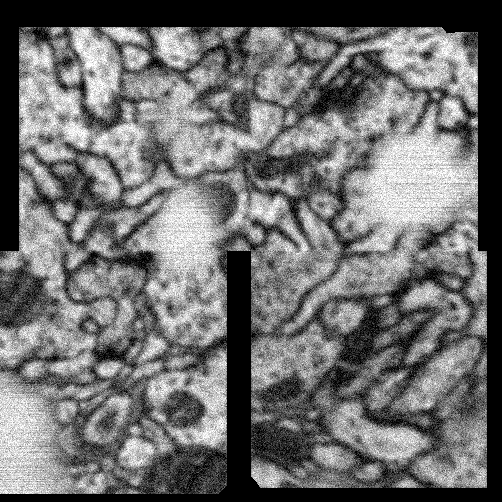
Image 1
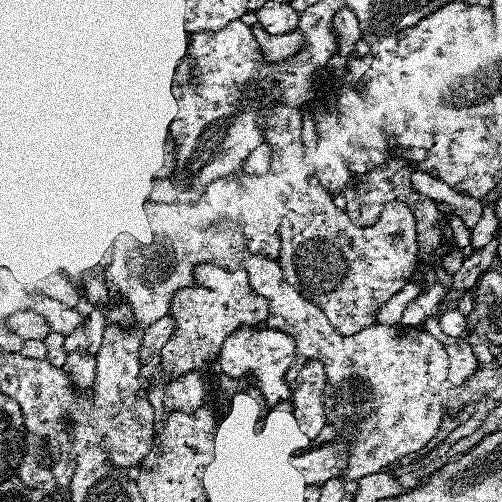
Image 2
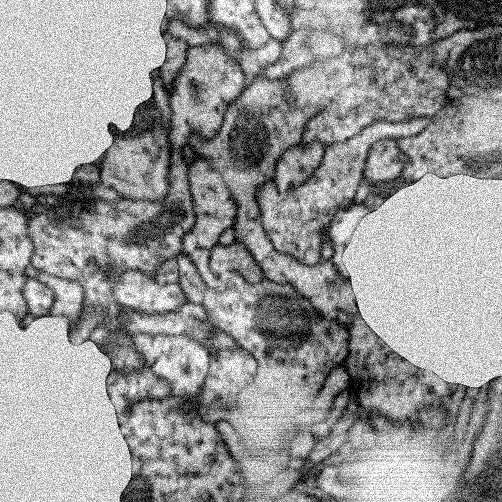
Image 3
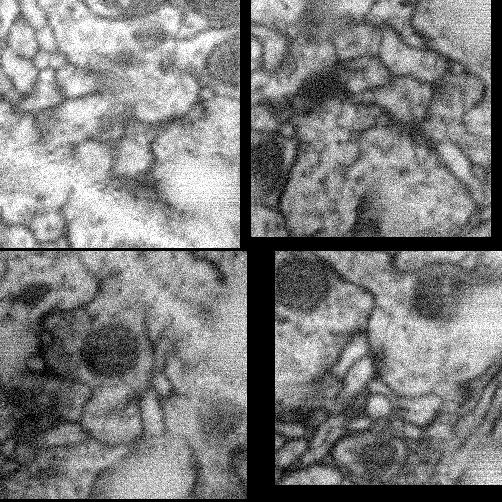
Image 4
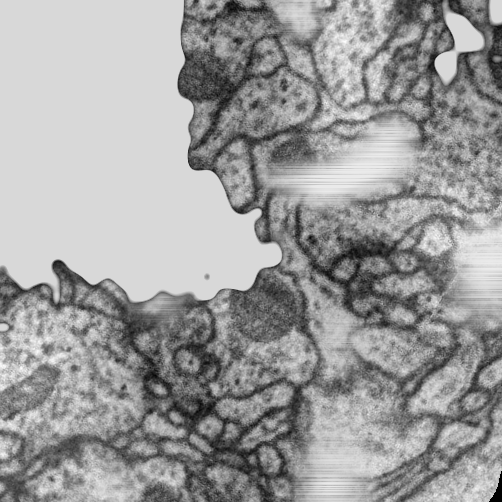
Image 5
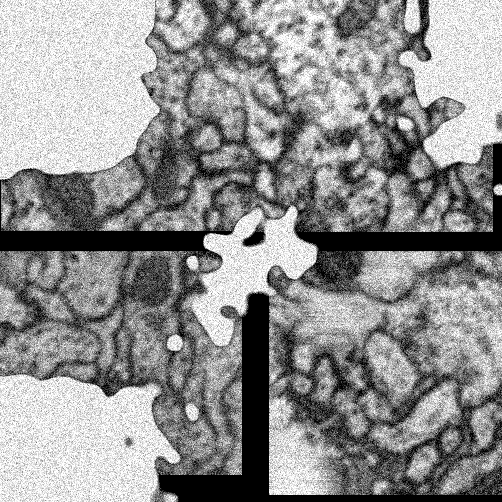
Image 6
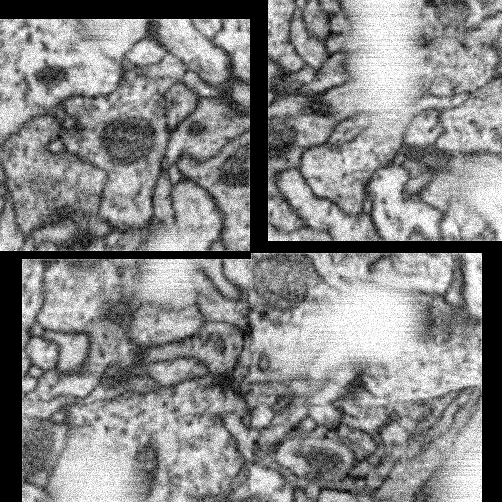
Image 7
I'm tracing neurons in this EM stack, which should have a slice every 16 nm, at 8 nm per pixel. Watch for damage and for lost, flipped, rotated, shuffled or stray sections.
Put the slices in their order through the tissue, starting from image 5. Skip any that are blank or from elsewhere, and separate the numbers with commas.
5, 6, 1, 3, 7, 2, 4

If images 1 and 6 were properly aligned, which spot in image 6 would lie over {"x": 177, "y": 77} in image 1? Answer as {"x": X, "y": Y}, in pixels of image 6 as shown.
{"x": 20, "y": 221}

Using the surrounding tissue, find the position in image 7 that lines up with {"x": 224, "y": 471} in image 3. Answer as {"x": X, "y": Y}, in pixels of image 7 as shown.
{"x": 220, "y": 444}

